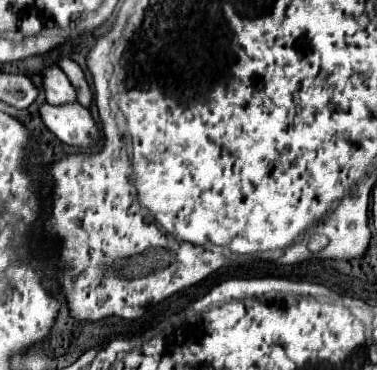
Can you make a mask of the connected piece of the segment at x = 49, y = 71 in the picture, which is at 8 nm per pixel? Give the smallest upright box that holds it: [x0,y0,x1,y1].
[43,65,75,105]

